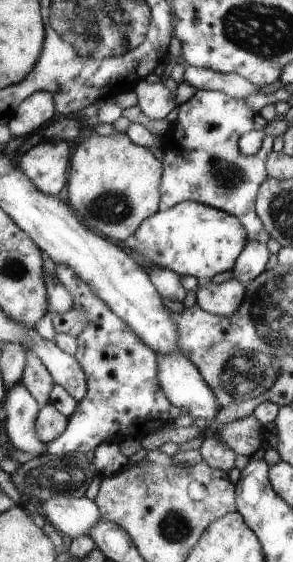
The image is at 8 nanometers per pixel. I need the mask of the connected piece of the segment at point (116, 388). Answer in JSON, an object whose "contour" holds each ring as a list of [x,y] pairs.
{"contour":[[[56,264],[57,281],[66,287],[66,290],[74,297],[73,308],[84,311],[87,318],[86,328],[77,336],[77,351],[73,357],[80,363],[87,378],[86,396],[77,403],[78,413],[69,417],[69,426],[61,437],[47,445],[47,454],[80,453],[87,454],[96,451],[102,444],[107,442],[119,442],[126,438],[132,427],[136,431],[148,431],[152,427],[158,427],[154,423],[166,423],[170,421],[168,415],[169,399],[165,397],[160,383],[160,366],[158,366],[157,354],[150,349],[140,337],[133,333],[125,322],[122,322],[114,313],[110,312],[108,306],[81,281],[69,266]]]}

